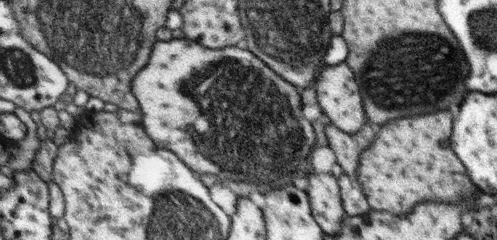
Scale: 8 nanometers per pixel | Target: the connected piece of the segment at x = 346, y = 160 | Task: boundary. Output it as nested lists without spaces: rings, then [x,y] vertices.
[[[332,123],[324,127],[327,145],[334,153],[336,164],[343,172],[350,174],[356,168],[358,154],[374,140],[374,132],[368,124],[362,124],[362,128],[356,134],[346,134]]]

